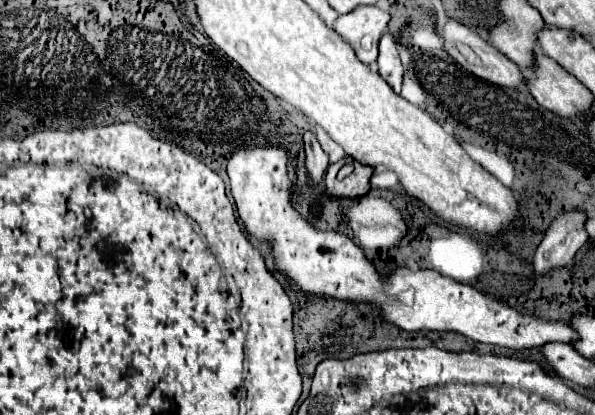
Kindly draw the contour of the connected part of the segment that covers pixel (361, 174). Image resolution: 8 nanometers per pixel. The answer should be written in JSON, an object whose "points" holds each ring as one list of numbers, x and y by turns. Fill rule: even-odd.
{"points":[[342,159,342,161,328,167,326,177,324,177,328,193,332,193,332,197,342,197,342,199,356,199,356,197,366,195,368,189,370,189,368,181,370,181,370,175,372,175,372,167,368,169,368,165,352,163,354,171,346,179,336,181,336,175,338,175,338,171,344,163,348,163,348,159]]}

